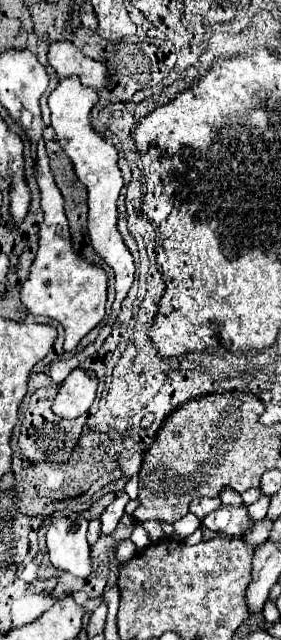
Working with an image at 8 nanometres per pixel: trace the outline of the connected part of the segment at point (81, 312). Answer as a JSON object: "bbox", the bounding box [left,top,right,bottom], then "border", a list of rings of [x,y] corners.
{"bbox":[21,140,107,352],"border":[[[37,140],[37,164],[35,164],[41,192],[41,210],[43,224],[39,228],[39,248],[35,260],[29,268],[29,276],[21,286],[21,302],[35,316],[43,314],[63,324],[65,328],[65,352],[71,352],[81,338],[85,338],[105,316],[107,302],[107,274],[95,264],[85,262],[79,254],[75,254],[71,246],[69,226],[63,212],[63,196],[53,182],[53,174],[49,170],[49,158],[45,152],[43,140]]]}

